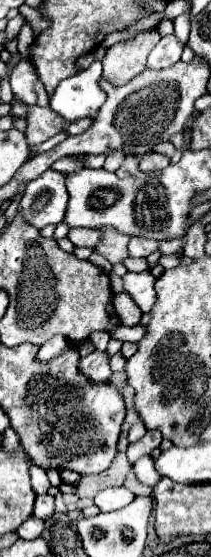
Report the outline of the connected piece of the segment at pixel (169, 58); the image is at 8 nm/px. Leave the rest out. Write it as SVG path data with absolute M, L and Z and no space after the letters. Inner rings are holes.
M163 36L157 46L151 50L149 60L147 60L147 68L153 70L161 70L165 66L173 66L175 62L181 60L181 52L183 52L183 44L177 40L177 36Z

